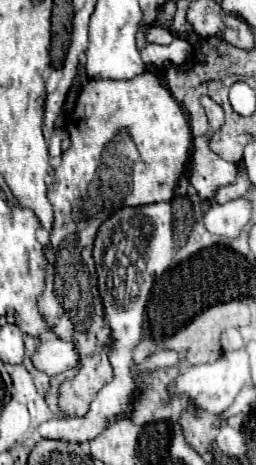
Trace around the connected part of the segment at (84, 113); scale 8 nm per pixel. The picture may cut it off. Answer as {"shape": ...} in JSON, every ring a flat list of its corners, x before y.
{"shape":[[148,70,130,80,90,80,76,100,76,108,66,122,66,130,72,144,62,154,62,164,56,168,54,182,48,186,48,200,54,208,54,228,50,232,50,246,46,248,46,288,40,296,38,310,48,318,48,322,52,322,52,332,66,342,72,342,80,354,80,372,60,386,60,408,70,416,84,416,96,396,96,390,112,378,112,366,108,366,108,356,104,354,108,326,104,326,104,308,92,260,92,238,96,236,96,226,100,226,100,222,120,206,170,202,174,198,178,178,188,168,192,132,182,106,160,78]]}

